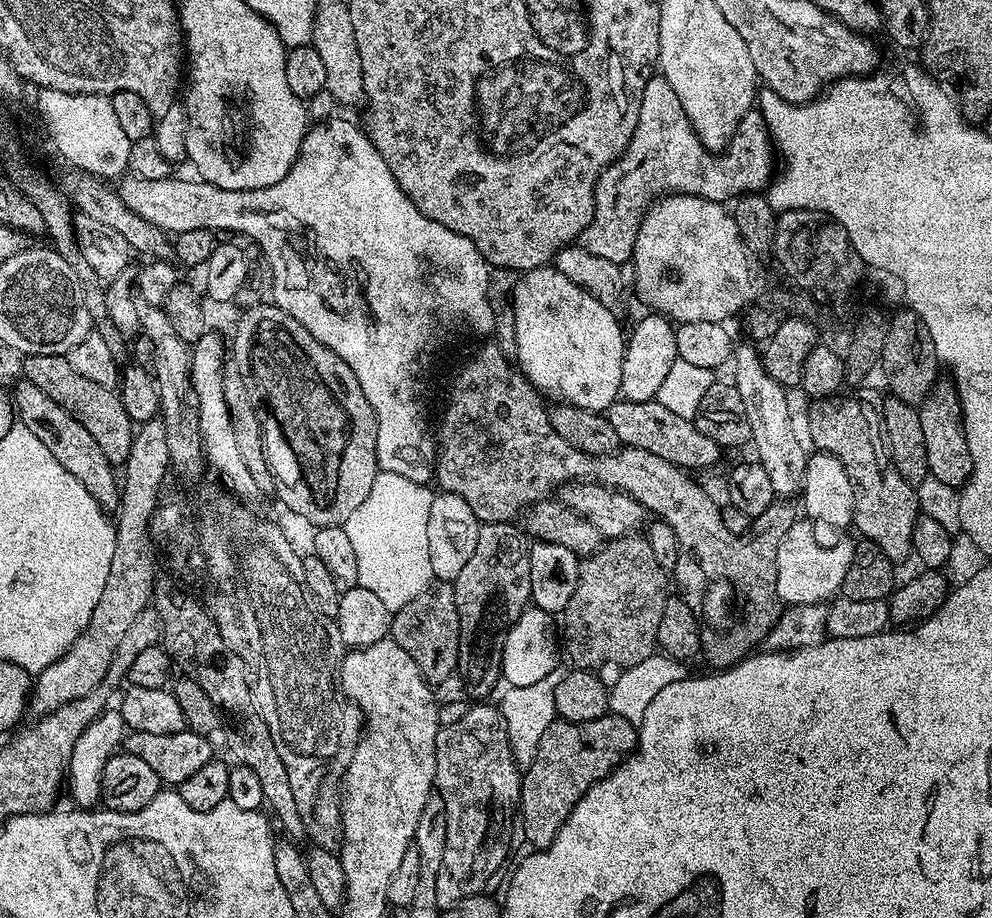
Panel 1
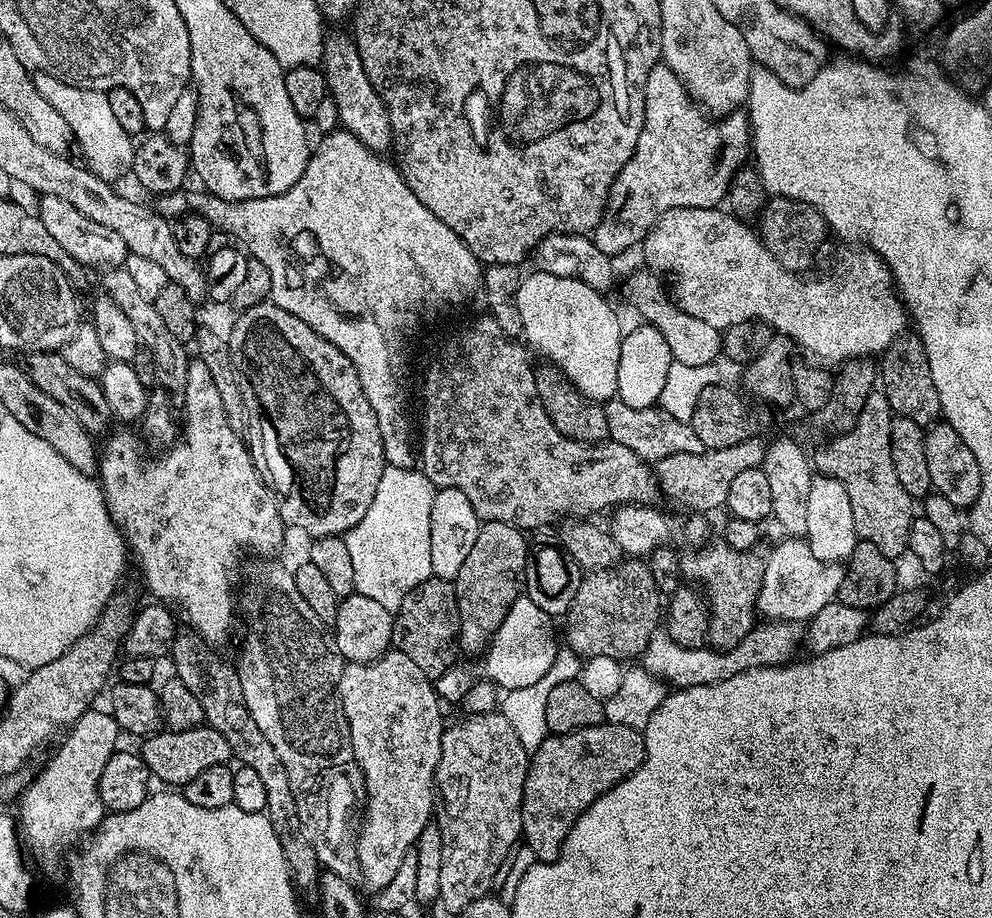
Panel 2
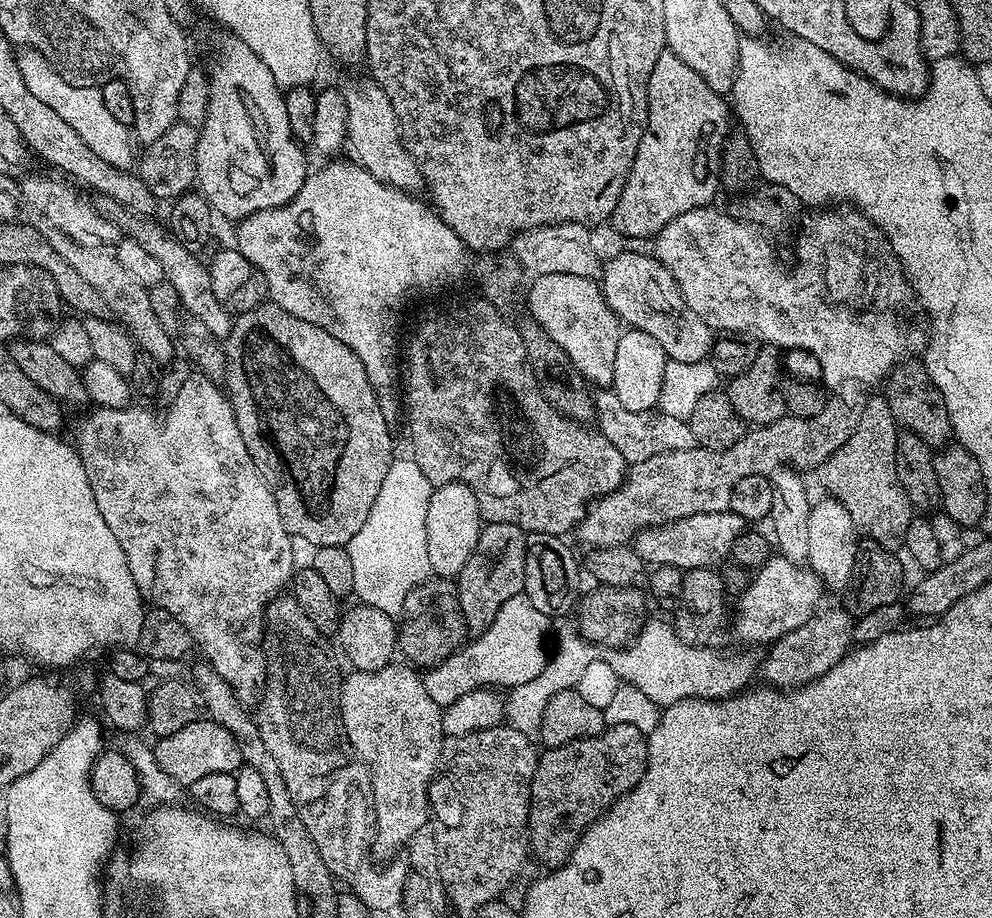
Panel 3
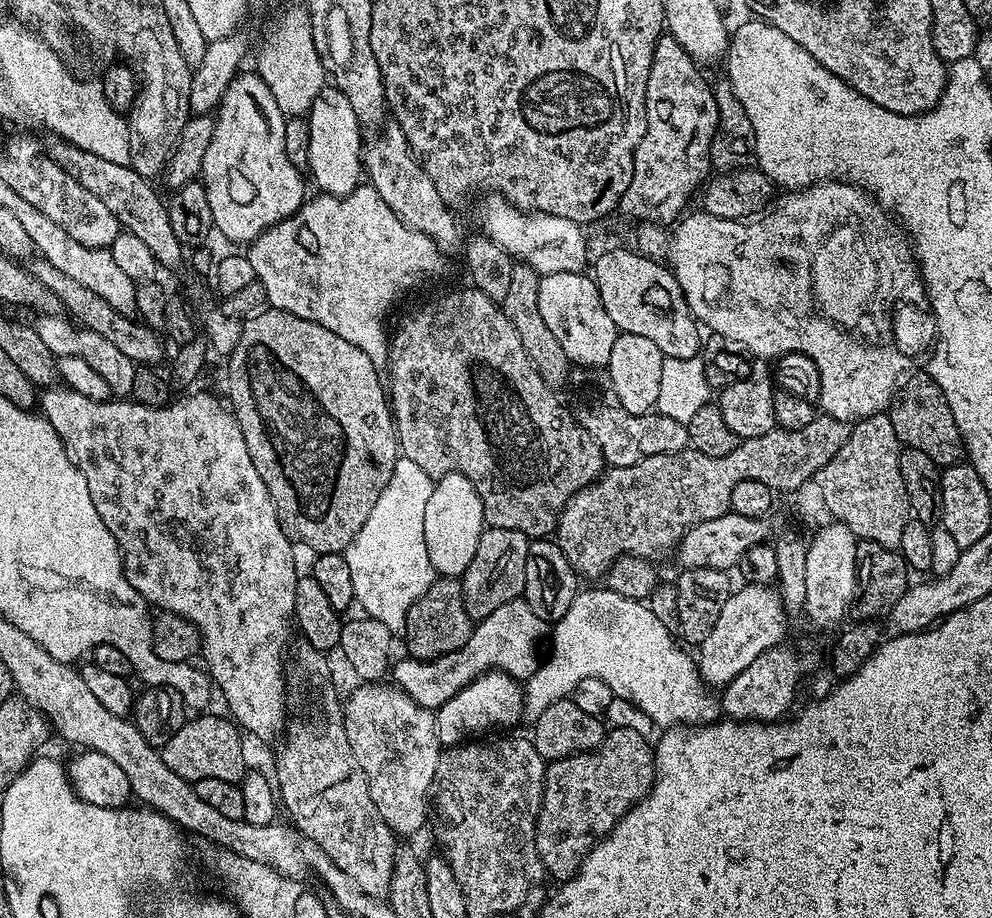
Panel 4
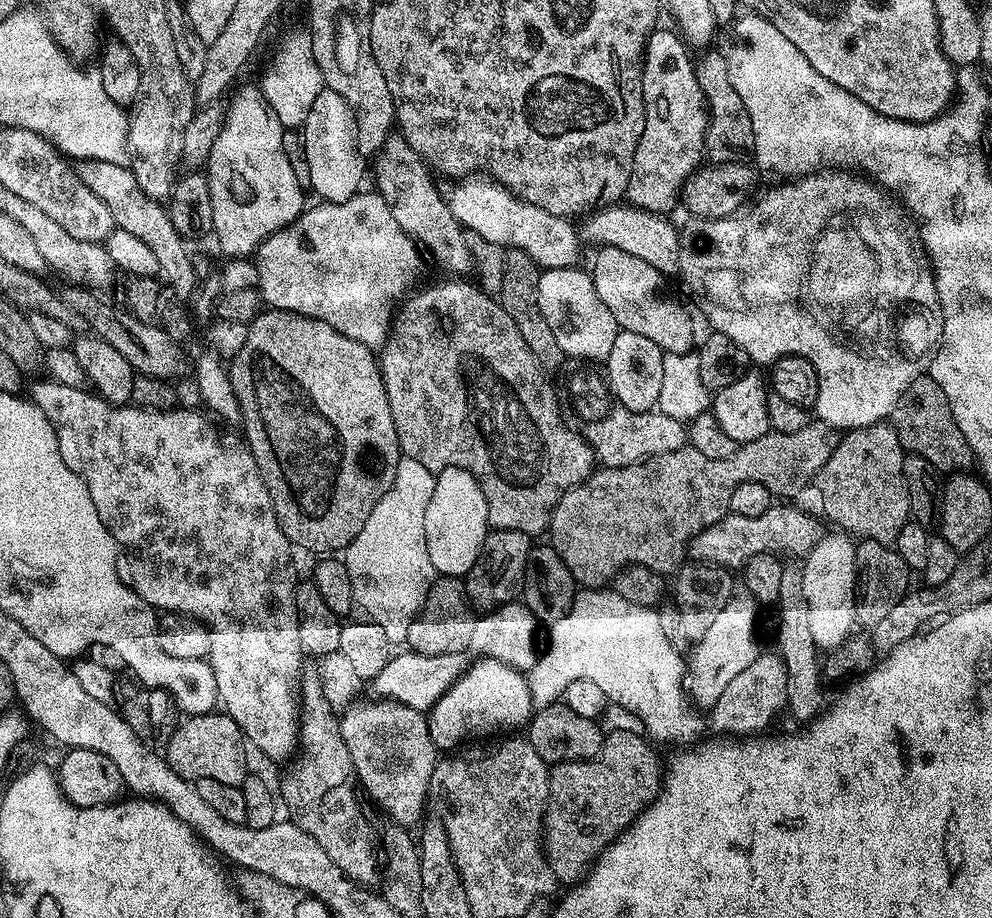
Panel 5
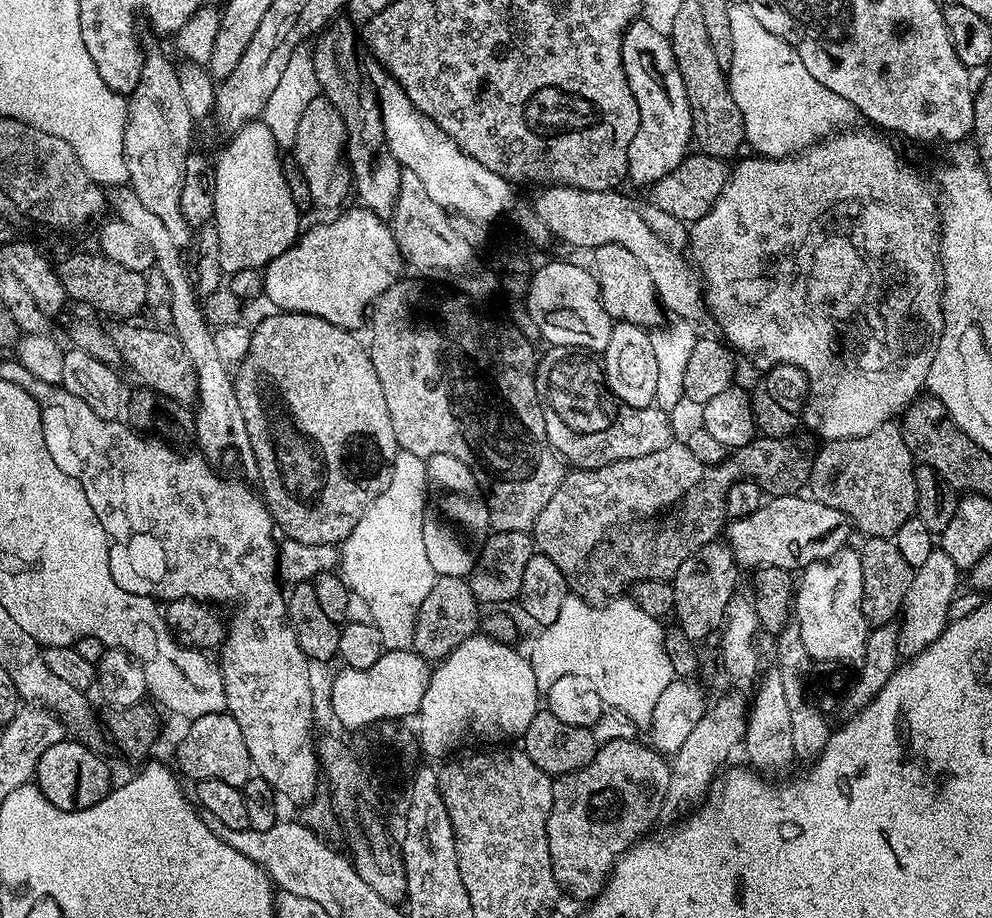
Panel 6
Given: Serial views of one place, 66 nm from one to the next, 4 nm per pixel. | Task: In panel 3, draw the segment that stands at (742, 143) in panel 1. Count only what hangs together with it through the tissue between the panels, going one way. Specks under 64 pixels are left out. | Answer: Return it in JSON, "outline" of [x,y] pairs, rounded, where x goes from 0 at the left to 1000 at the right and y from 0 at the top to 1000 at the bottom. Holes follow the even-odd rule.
{"outline":[[[670,54],[663,68],[659,68],[659,76],[653,90],[653,137],[649,141],[649,149],[641,164],[635,190],[629,199],[627,211],[623,216],[623,224],[619,224],[615,236],[615,245],[621,253],[634,257],[637,261],[660,259],[675,241],[683,237],[683,233],[692,233],[701,227],[712,227],[719,221],[724,206],[724,188],[726,170],[730,167],[730,154],[736,147],[736,113],[727,101],[716,98],[712,89],[692,68]]]}

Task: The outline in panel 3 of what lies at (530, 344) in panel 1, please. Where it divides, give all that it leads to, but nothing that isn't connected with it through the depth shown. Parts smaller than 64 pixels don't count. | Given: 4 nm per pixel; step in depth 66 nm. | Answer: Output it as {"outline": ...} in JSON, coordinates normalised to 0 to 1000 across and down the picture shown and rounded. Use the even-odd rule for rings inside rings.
{"outline":[[[550,298],[535,306],[532,340],[548,363],[571,383],[585,408],[594,419],[613,420],[619,412],[619,386],[627,354],[609,328],[609,319],[601,305],[583,303],[579,298]]]}

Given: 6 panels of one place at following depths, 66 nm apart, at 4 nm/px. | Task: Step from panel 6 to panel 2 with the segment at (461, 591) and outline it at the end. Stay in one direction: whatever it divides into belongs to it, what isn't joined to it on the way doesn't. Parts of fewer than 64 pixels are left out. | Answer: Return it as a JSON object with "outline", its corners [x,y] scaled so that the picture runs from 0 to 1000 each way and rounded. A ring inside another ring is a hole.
{"outline":[[[439,630],[425,634],[398,663],[395,678],[398,709],[414,717],[421,730],[433,739],[450,734],[460,722],[464,709],[464,666],[460,659],[460,637],[455,632]]]}

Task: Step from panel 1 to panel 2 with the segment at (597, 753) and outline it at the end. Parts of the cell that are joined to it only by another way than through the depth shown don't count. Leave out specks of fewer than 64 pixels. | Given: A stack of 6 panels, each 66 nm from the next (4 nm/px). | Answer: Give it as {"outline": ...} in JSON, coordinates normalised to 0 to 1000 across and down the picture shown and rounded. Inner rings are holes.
{"outline":[[[608,788],[603,791],[591,791],[587,795],[579,795],[575,800],[567,800],[561,802],[554,800],[546,808],[546,813],[542,813],[540,819],[535,820],[532,829],[532,842],[530,843],[530,856],[528,857],[528,864],[526,865],[526,915],[532,924],[537,928],[539,936],[546,941],[553,941],[558,939],[565,934],[566,928],[569,926],[569,918],[571,913],[575,908],[575,904],[583,895],[583,891],[589,883],[596,878],[599,873],[609,863],[614,861],[623,852],[627,852],[635,843],[639,843],[639,839],[643,839],[643,834],[647,834],[649,829],[649,800],[648,796],[643,794],[636,794],[635,791],[627,791],[616,788]]]}

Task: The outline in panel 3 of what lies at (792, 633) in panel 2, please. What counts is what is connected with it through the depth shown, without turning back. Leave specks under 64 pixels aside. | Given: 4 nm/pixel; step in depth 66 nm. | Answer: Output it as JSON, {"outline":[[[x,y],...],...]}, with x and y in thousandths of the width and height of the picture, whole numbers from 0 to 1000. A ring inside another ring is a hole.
{"outline":[[[654,674],[636,702],[616,711],[615,720],[628,744],[647,752],[664,769],[684,763],[729,763],[747,753],[755,744],[753,741],[763,735],[768,715],[762,708],[746,708],[750,710],[743,715],[729,715],[720,707],[692,704],[674,676],[672,680],[669,675]]]}

